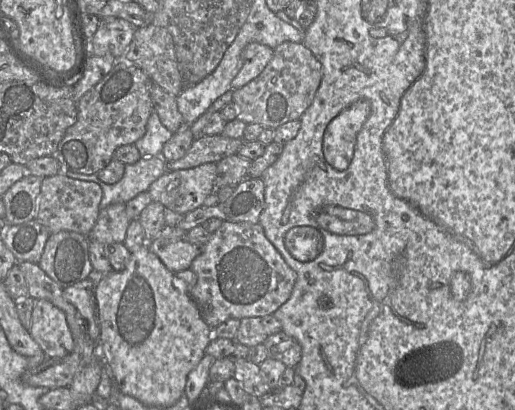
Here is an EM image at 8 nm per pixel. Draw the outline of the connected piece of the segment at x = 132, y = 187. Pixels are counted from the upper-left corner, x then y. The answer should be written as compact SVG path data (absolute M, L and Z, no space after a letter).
M153 156L141 158L135 164L125 165L122 179L112 185L102 182L97 175L79 174L62 168L59 174L98 184L102 189L101 210L112 204L126 204L141 192L148 191L150 185L165 172L166 161L161 156Z

